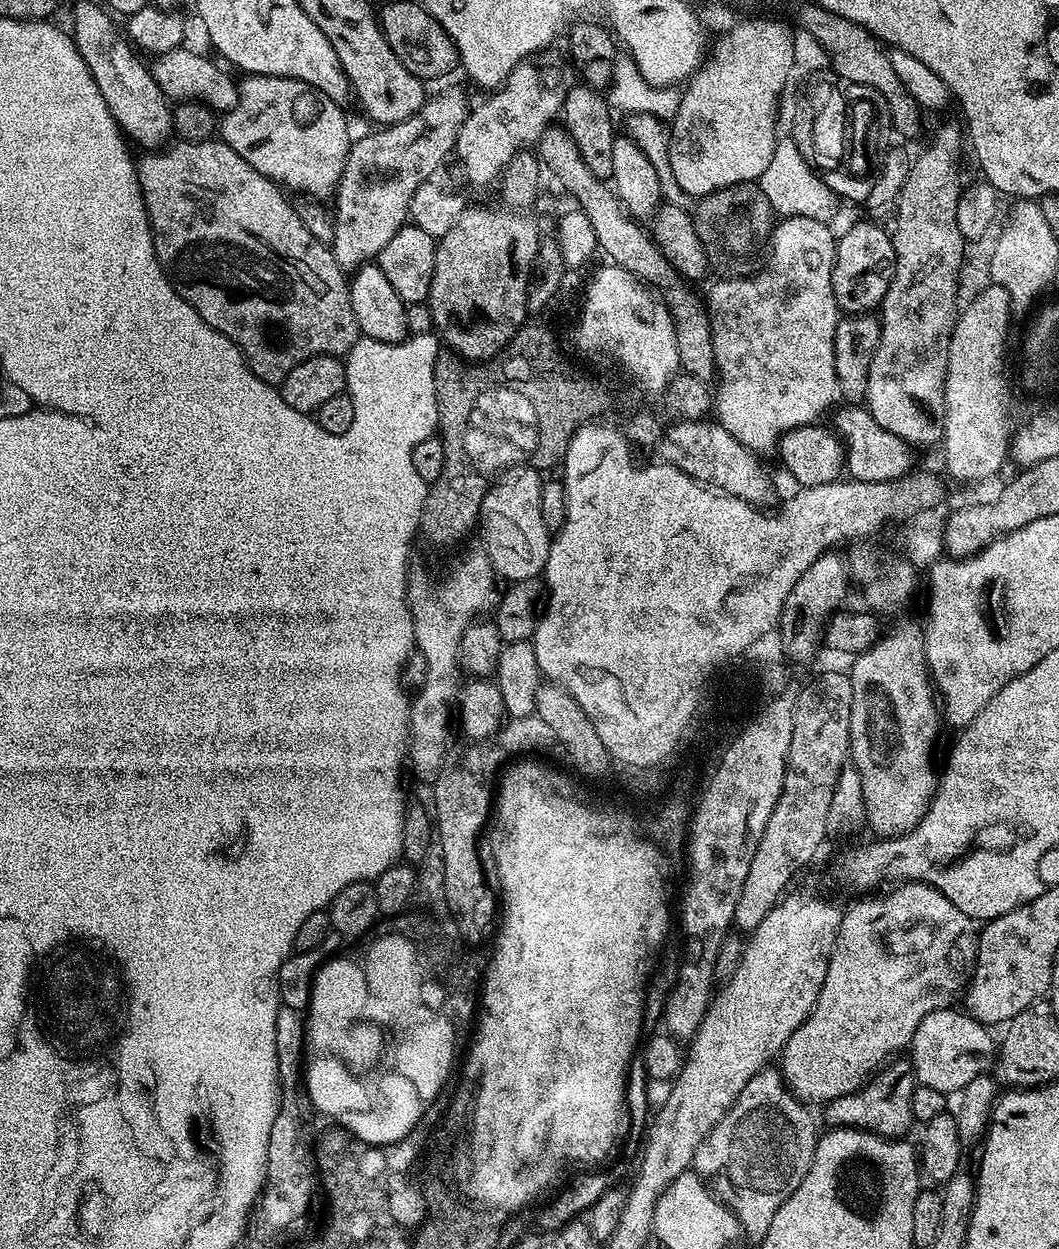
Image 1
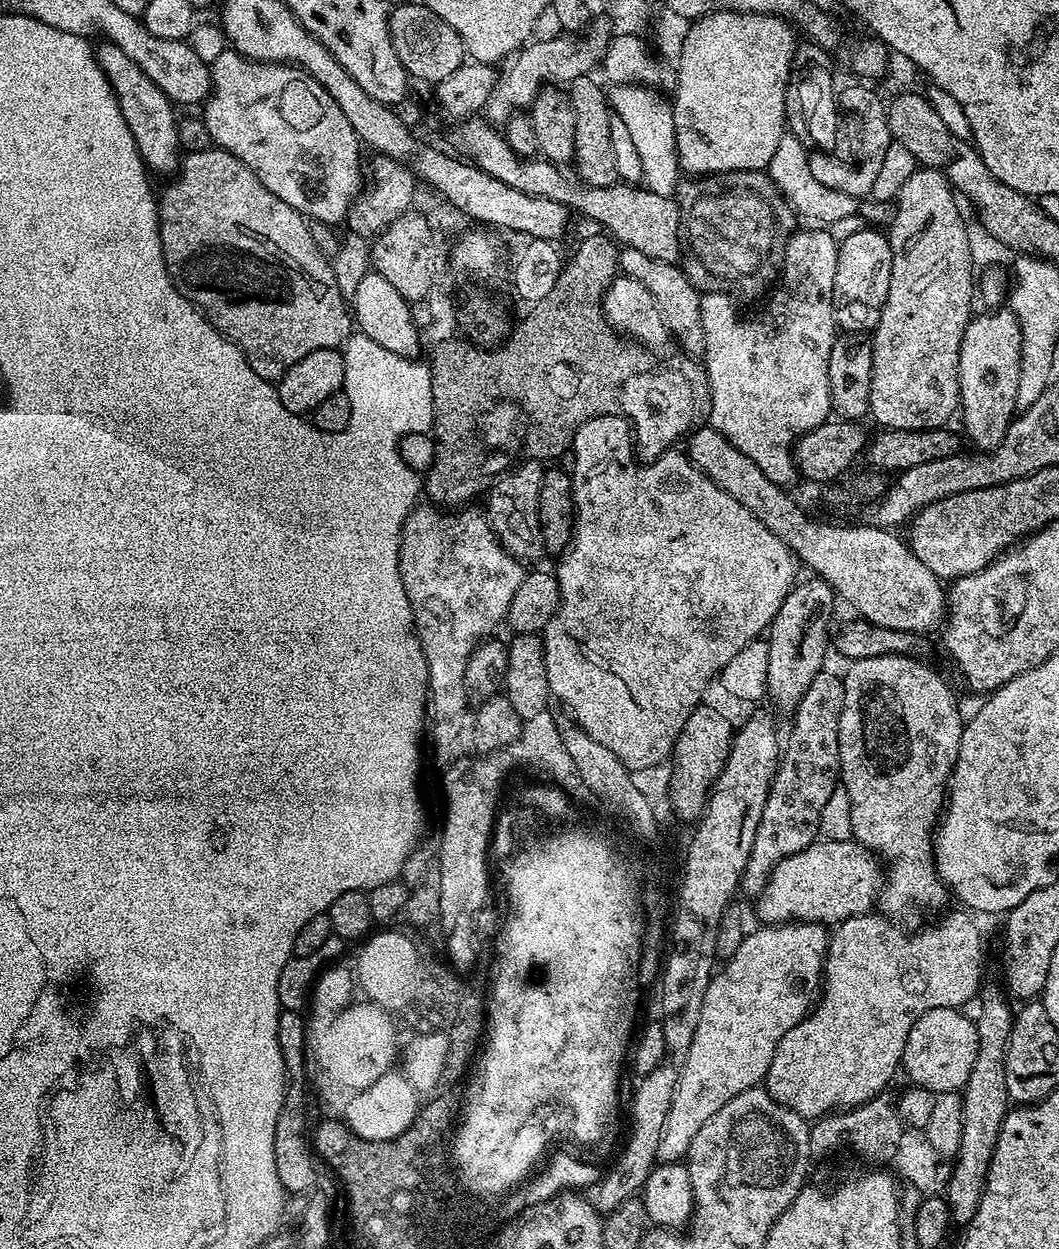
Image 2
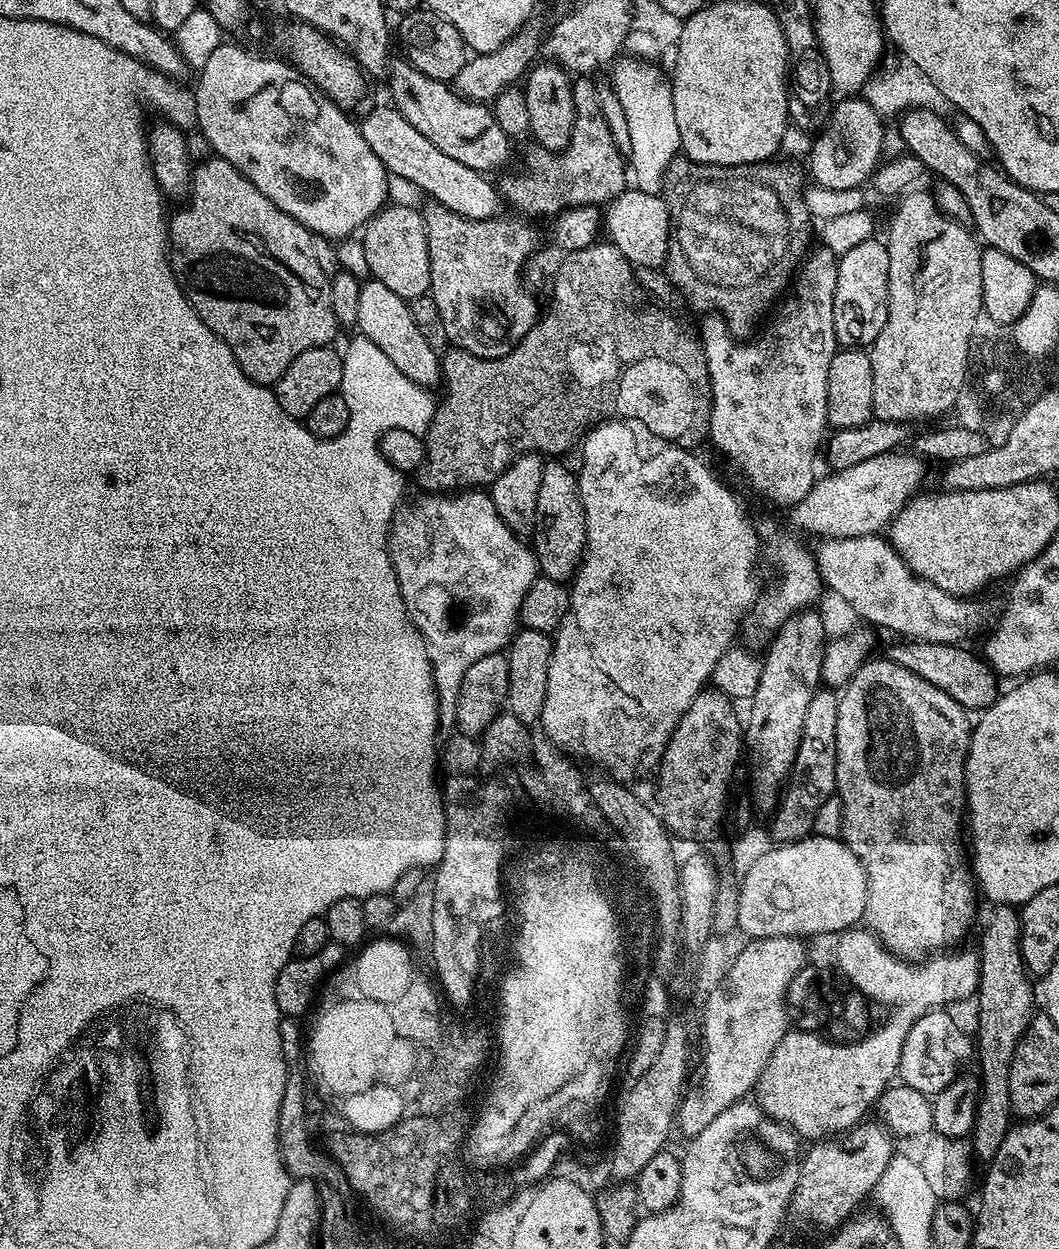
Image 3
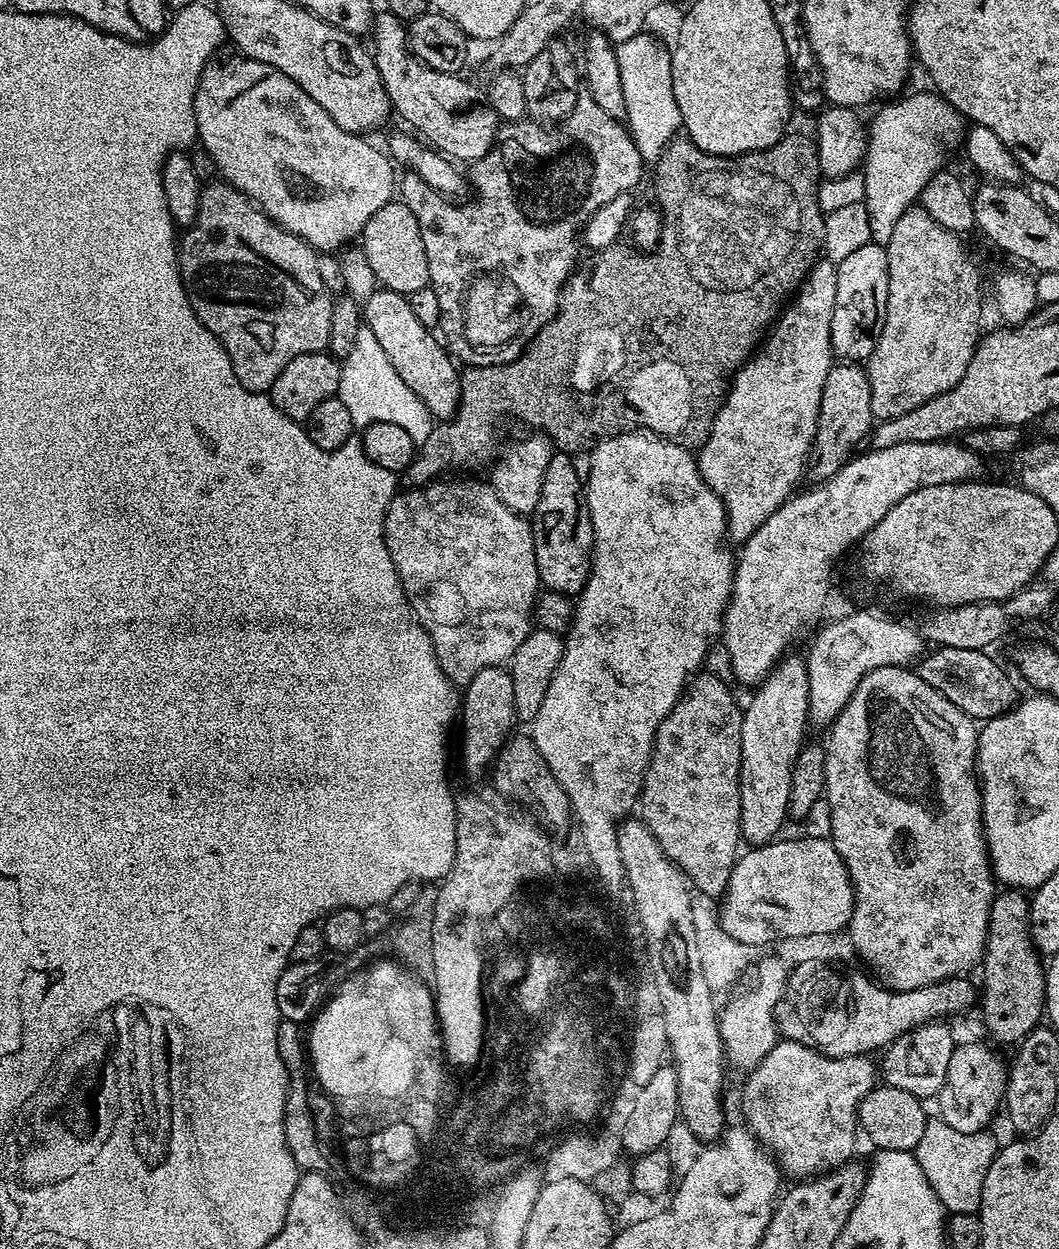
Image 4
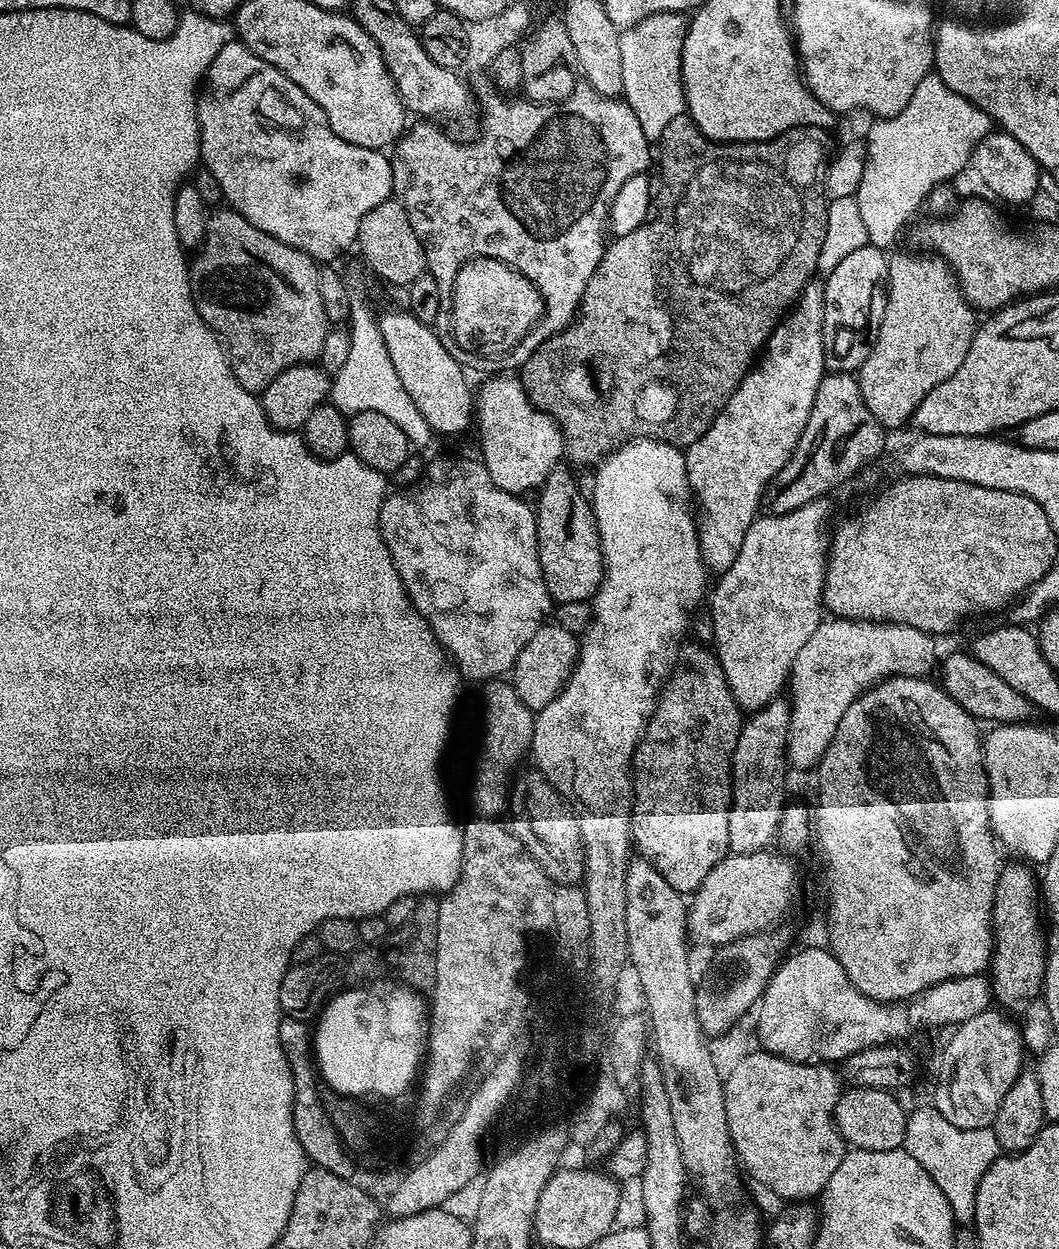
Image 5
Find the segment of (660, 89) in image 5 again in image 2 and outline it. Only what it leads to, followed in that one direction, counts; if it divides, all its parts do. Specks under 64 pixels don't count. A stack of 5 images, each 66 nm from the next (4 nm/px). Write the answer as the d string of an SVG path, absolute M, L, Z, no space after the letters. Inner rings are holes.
M617 84L611 91L613 91L610 92L611 111L618 118L622 118L626 131L629 132L634 147L638 150L638 158L642 158L643 187L649 188L654 194L675 197L682 180L682 172L676 158L676 135L671 103L667 99L663 100L665 97L655 88L645 87L643 84Z

